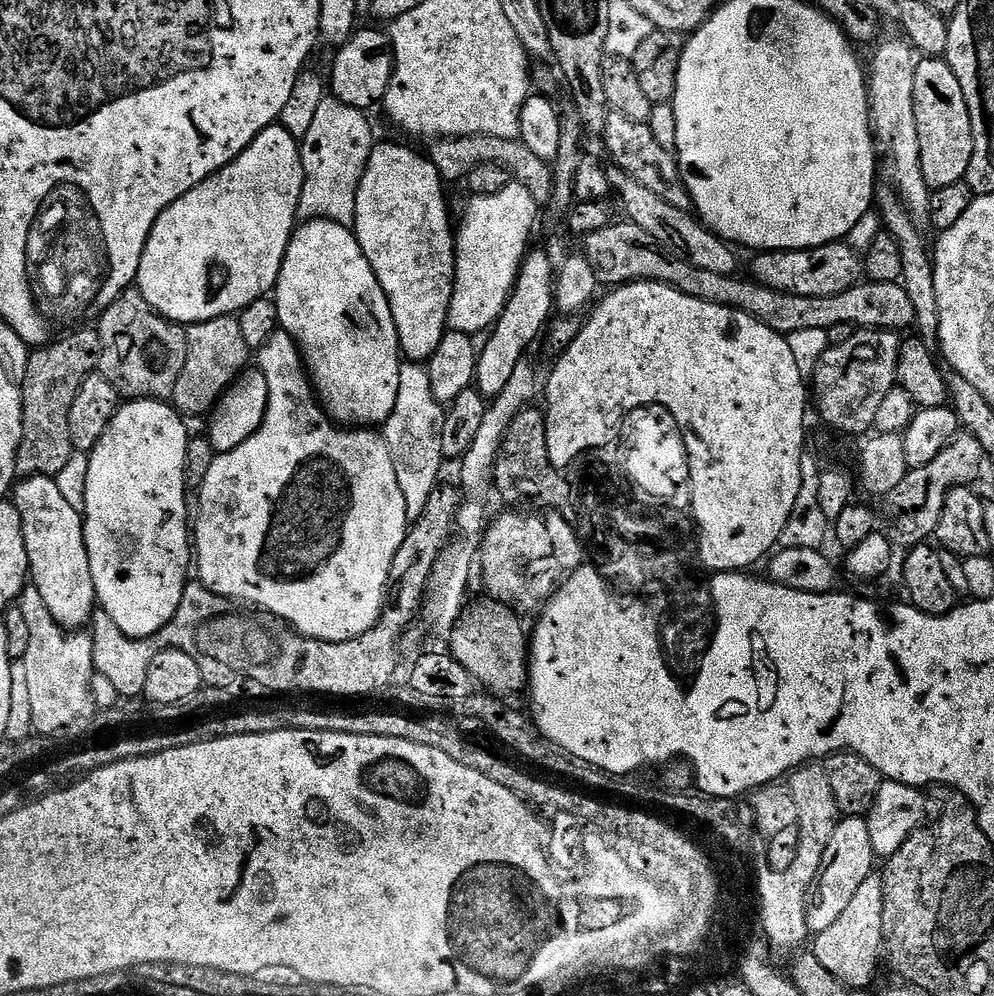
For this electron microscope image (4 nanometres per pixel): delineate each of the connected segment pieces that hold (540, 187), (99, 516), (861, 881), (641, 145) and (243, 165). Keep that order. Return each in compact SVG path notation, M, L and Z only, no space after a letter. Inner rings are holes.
M454 136L437 139L433 144L436 145L433 146L432 152L430 151L430 159L445 182L463 181L470 174L470 170L476 169L477 166L497 164L506 169L509 177L515 183L526 186L526 190L530 190L537 205L544 206L549 203L552 192L553 165L534 155L519 139L511 140L493 136Z
M130 400L121 403L106 434L88 457L86 502L82 509L84 537L90 558L99 611L114 618L114 626L135 640L158 634L178 610L185 584L190 580L194 548L190 543L190 521L186 514L186 446L190 431L185 417L162 400Z
M844 816L837 823L834 834L822 854L820 874L808 898L806 922L809 933L817 934L829 929L845 913L846 906L853 901L858 888L869 883L872 860L876 859L876 852L870 846L867 819L864 816Z
M609 111L606 130L602 133L602 140L612 155L612 160L619 171L625 172L634 182L642 182L646 190L651 190L662 198L662 202L670 202L670 206L683 212L692 212L692 199L682 182L680 165L676 163L676 157L671 152L662 149L661 145L652 135L647 124L642 122L630 122L621 112Z
M279 122L262 130L225 168L178 198L154 222L135 287L158 315L181 326L238 314L275 289L284 255L298 224L296 211L304 185L298 140Z

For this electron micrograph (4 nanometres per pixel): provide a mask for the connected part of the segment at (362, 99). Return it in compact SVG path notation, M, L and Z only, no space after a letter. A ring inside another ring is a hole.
M363 28L353 32L346 43L335 49L330 92L346 106L369 110L368 108L374 107L375 104L377 107L383 101L392 81L392 71L396 69L396 59L392 53L392 44L383 31L375 32L372 28Z

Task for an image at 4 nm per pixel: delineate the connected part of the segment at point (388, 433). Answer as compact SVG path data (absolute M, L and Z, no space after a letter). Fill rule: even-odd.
M418 362L401 363L398 382L398 399L390 418L383 425L382 435L394 458L394 474L398 474L398 487L406 498L409 521L416 521L426 510L430 494L441 483L440 467L446 464L442 454L442 427L445 422L445 407L434 398L427 369Z

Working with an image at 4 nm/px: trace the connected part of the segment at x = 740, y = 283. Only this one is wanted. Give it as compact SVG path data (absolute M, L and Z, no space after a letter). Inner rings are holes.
M612 222L608 227L583 237L582 255L590 262L601 285L619 286L632 284L636 280L653 280L682 294L690 294L690 298L714 302L718 306L750 314L750 318L762 322L762 326L770 326L770 330L779 332L781 336L798 334L798 330L828 330L830 326L839 324L853 324L858 330L886 330L900 334L903 333L903 328L911 329L915 325L914 306L903 283L861 282L850 290L842 290L842 294L830 294L826 298L786 294L767 288L765 284L758 284L751 278L736 280L735 275L698 270L698 266L690 266L690 262L682 262L674 254L658 246L658 241L646 234L646 230L631 222L623 223Z

